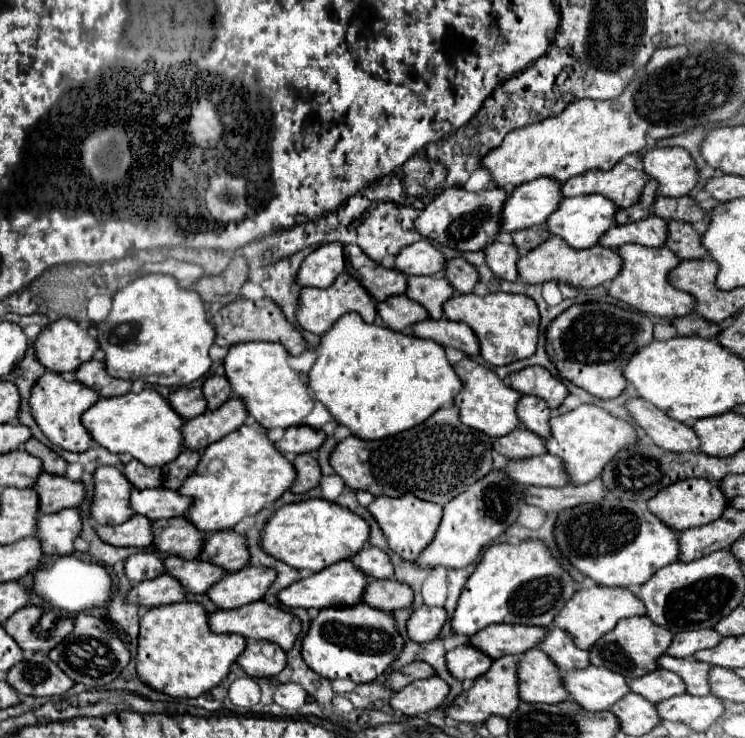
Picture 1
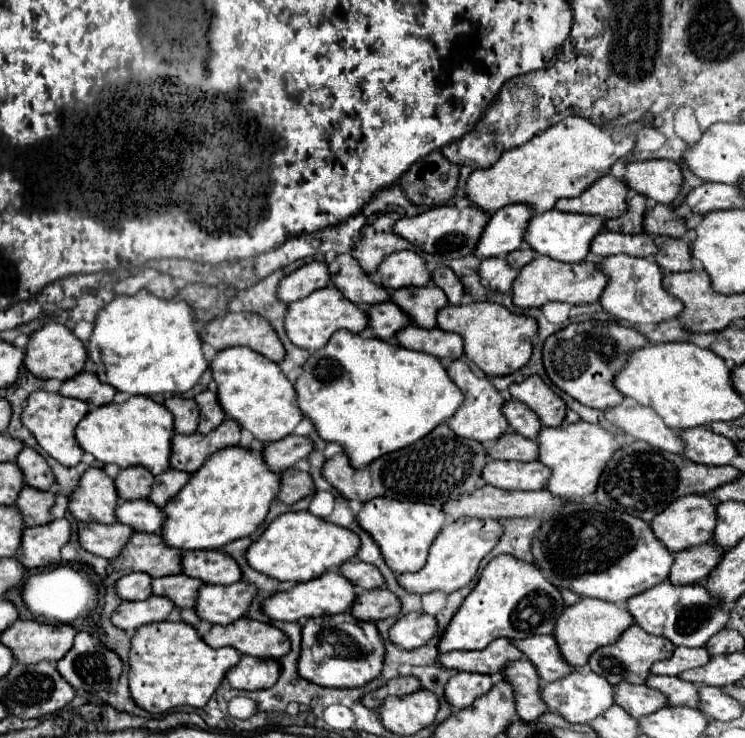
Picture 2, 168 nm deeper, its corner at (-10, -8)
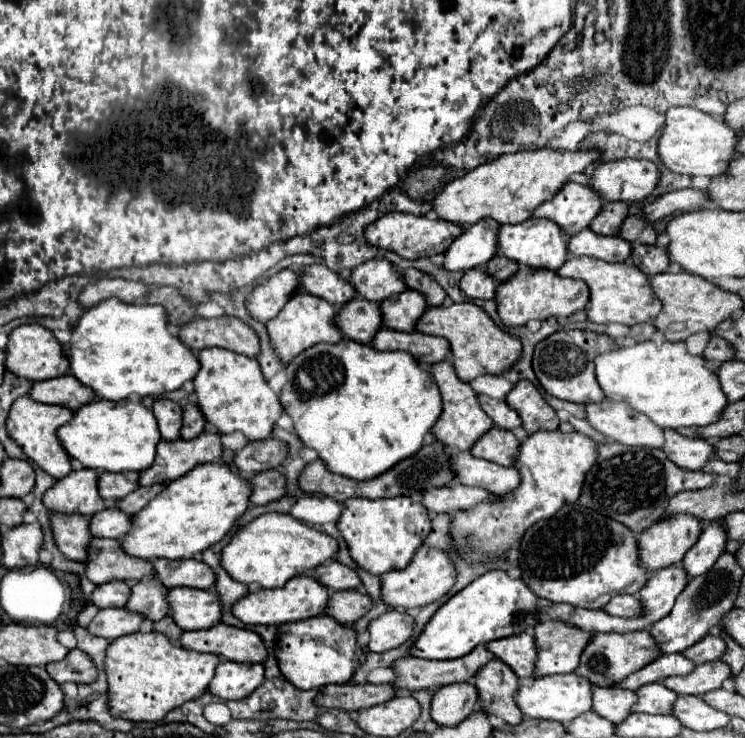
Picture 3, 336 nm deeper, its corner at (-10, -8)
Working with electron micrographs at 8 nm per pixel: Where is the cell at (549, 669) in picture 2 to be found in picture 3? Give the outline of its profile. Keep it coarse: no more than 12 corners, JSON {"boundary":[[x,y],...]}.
{"boundary":[[530,634],[492,640],[492,652],[520,678],[534,674]]}

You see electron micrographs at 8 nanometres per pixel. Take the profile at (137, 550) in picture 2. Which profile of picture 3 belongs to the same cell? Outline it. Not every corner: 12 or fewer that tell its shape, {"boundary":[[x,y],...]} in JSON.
{"boundary":[[92,538],[86,576],[94,584],[152,576],[118,540]]}

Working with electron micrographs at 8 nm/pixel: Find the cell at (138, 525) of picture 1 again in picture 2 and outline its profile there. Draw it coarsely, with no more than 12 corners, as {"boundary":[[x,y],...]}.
{"boundary":[[80,522],[82,548],[114,560],[132,536],[126,524]]}

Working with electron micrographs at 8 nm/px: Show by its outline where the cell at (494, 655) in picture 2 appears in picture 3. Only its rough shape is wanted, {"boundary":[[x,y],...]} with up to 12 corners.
{"boundary":[[492,654],[438,662],[406,656],[394,660],[394,688],[414,692],[472,682]]}

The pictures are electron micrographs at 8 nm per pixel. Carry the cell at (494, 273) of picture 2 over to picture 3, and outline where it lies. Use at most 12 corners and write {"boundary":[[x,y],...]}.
{"boundary":[[482,268],[466,270],[460,290],[468,298],[492,300],[498,282]]}

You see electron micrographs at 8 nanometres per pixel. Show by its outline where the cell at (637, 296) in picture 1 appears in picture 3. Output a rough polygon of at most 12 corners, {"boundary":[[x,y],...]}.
{"boundary":[[568,258],[556,272],[588,284],[588,320],[634,326],[660,300],[630,262]]}

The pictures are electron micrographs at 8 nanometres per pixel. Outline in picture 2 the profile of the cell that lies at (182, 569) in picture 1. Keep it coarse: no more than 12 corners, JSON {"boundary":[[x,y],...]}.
{"boundary":[[190,576],[152,580],[158,596],[168,596],[180,608],[194,608],[202,580]]}

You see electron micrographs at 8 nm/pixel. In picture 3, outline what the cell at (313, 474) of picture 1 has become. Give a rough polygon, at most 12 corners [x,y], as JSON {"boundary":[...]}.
{"boundary":[[266,470],[252,480],[250,502],[268,504],[286,494],[284,476]]}

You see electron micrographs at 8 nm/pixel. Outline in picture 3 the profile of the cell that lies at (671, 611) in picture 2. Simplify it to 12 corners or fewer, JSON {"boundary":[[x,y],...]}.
{"boundary":[[622,594],[602,608],[606,614],[632,618],[640,612],[640,600]]}

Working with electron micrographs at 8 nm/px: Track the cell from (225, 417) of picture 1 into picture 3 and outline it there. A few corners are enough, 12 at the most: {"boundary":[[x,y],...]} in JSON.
{"boundary":[[220,434],[160,440],[140,486],[172,482],[198,464],[218,462]]}

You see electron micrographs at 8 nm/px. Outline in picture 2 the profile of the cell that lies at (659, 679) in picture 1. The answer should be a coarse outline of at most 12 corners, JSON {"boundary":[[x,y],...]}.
{"boundary":[[618,684],[616,704],[634,718],[666,706],[654,688]]}

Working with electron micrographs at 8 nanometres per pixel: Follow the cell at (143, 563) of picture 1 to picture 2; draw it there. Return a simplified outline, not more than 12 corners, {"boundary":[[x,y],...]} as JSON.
{"boundary":[[132,572],[116,582],[122,600],[152,596],[150,576]]}

